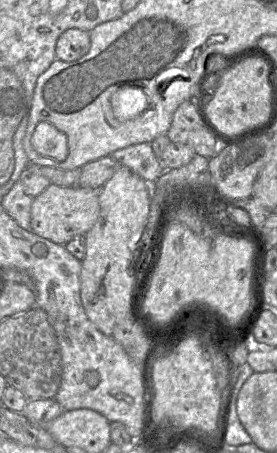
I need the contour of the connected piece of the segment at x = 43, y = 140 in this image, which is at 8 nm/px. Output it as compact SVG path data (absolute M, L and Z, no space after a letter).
M42 121L36 125L32 136L36 151L52 159L63 161L68 155L68 138L50 122Z

